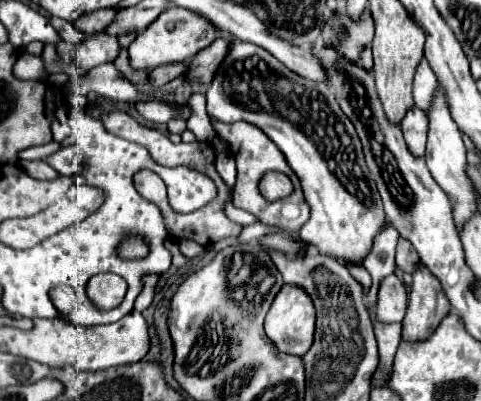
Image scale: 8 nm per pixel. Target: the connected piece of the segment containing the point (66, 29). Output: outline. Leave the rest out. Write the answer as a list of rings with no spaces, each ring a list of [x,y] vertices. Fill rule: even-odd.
[[[51,18],[51,26],[59,32],[61,40],[65,40],[65,42],[69,42],[69,44],[73,44],[73,46],[79,46],[79,44],[87,38],[87,34],[83,34],[83,32],[77,30],[71,22],[65,22],[65,20],[61,20],[61,18]]]

